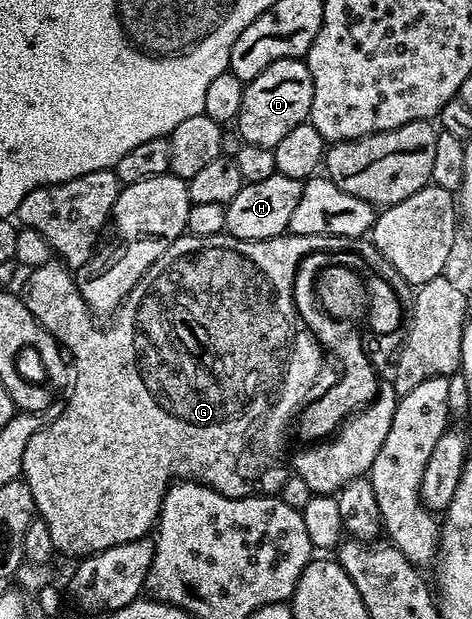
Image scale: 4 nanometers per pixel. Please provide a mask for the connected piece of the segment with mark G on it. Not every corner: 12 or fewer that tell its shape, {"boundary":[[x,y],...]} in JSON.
{"boundary":[[184,234],[101,328],[61,260],[25,273],[72,361],[21,479],[55,553],[147,535],[234,465],[300,328],[313,252]]}

